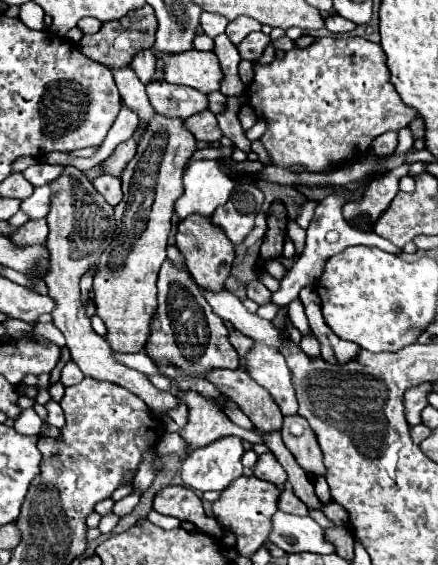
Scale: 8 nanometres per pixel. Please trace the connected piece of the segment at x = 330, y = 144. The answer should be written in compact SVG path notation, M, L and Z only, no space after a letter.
M324 37L304 49L296 47L284 53L284 57L274 57L268 65L254 63L254 79L248 85L246 99L256 117L266 123L266 133L260 141L266 147L272 165L282 169L300 165L308 173L324 173L366 155L378 135L398 131L416 117L416 111L402 103L390 83L390 69L386 67L382 47L364 37Z

